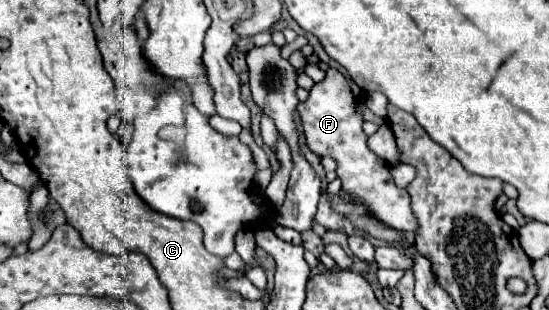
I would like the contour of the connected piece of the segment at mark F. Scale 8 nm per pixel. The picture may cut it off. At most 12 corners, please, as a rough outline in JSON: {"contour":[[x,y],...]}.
{"contour":[[329,68],[297,110],[343,190],[415,232],[409,194],[367,148],[347,78]]}

